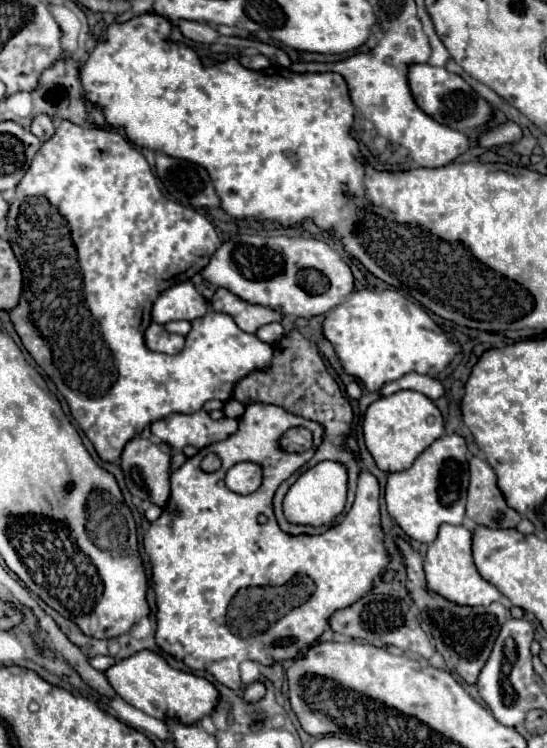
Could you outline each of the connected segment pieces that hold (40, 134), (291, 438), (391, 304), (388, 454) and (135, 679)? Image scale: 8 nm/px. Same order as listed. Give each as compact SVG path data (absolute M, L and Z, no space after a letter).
M39 114L39 116L35 116L33 122L31 122L31 132L33 132L37 138L47 140L47 138L53 136L55 124L53 124L53 120L51 120L47 114Z
M291 428L279 438L279 448L285 452L305 452L313 444L311 432L307 428Z
M359 290L325 314L323 336L333 344L345 372L363 380L369 392L377 392L409 372L435 376L459 352L455 340L427 328L431 322L425 310L397 290L385 290L381 294Z
M401 390L391 396L375 400L363 420L363 434L369 452L375 458L375 464L383 472L403 472L411 468L411 462L431 446L437 438L445 432L443 416L437 406L421 392L415 390Z
M141 650L133 656L127 656L127 658L115 662L113 666L109 666L105 670L105 676L107 676L109 684L113 686L113 690L125 702L129 702L131 706L143 710L145 714L149 714L157 720L177 718L185 724L195 724L195 722L199 722L201 716L211 714L211 710L219 698L217 688L209 680L195 676L191 672L181 672L181 670L171 668L161 654L151 652L151 650Z

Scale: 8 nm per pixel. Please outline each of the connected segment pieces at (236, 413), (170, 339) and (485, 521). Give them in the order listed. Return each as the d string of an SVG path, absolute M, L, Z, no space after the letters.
M235 398L227 400L225 406L223 406L223 414L229 416L229 418L239 418L239 416L243 414L243 410L245 410L243 404L241 404L241 402L235 402Z
M151 324L145 330L145 344L153 352L163 352L163 354L179 354L183 350L185 338L179 334L165 332L159 324Z
M473 456L469 460L469 490L467 490L467 518L471 518L477 526L487 526L495 530L515 528L521 520L519 512L505 504L497 488L497 478L493 468Z

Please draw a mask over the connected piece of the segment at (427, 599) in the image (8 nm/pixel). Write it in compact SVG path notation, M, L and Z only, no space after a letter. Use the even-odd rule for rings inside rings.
M401 536L395 538L395 544L401 550L403 564L407 568L407 592L413 598L413 602L417 604L419 614L423 616L423 622L429 622L435 648L445 658L445 664L447 664L449 670L457 672L465 682L475 684L477 676L479 676L479 672L481 672L481 668L485 664L485 660L491 654L493 642L495 642L503 622L507 620L507 610L499 602L493 602L489 606L475 606L475 608L459 606L459 604L449 602L441 594L431 592L423 584L425 574L423 574L423 558L421 558L421 554L415 552L411 548L411 544L407 540L403 540Z

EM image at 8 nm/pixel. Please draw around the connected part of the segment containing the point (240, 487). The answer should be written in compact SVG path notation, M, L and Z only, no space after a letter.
M237 462L231 470L227 470L227 486L233 492L239 494L249 494L257 490L261 478L261 466L255 462Z

